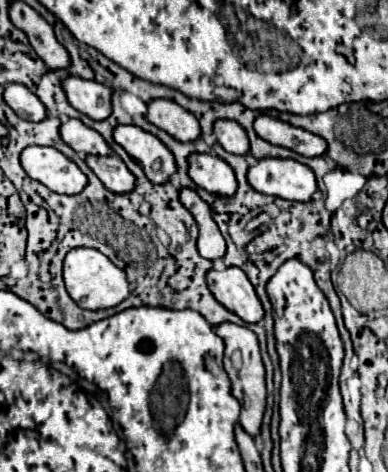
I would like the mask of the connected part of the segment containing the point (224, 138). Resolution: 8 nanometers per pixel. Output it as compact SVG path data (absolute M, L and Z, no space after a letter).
M220 120L214 126L214 134L218 138L218 144L230 152L230 154L242 154L246 156L250 152L250 140L246 130L232 120Z

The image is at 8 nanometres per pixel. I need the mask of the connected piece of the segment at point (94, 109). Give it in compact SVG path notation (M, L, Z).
M68 76L62 86L68 102L92 120L102 122L112 114L112 90L108 86L78 76Z

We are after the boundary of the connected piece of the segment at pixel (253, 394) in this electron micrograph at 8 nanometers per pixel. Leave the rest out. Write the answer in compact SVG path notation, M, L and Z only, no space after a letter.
M224 322L220 326L216 326L216 334L224 340L226 350L224 350L224 368L230 374L230 382L232 382L232 392L236 396L236 400L242 406L240 412L240 426L244 428L244 432L248 432L252 438L260 434L262 428L262 416L266 410L266 382L264 382L264 364L262 364L262 356L260 356L260 348L258 348L258 340L256 334L244 326L236 326L230 322Z

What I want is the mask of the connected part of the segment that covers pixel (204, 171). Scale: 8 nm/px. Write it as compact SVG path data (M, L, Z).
M192 154L188 174L196 182L196 186L204 188L210 194L218 194L222 198L230 198L236 194L238 182L234 170L218 156Z

